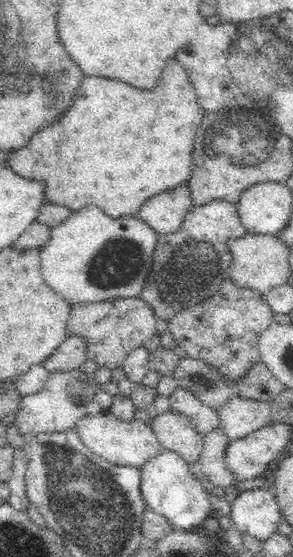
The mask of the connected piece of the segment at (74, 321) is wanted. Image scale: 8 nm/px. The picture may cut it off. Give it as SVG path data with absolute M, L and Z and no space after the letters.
M143 296L77 303L72 305L70 334L79 333L85 337L89 341L88 358L113 370L122 366L129 351L143 346L155 335L158 320L154 305L148 303Z

